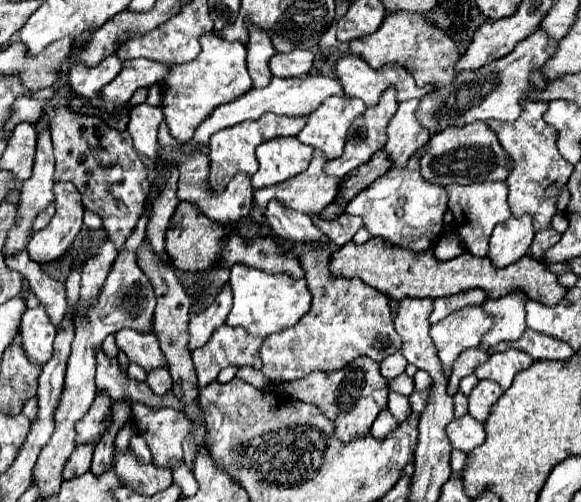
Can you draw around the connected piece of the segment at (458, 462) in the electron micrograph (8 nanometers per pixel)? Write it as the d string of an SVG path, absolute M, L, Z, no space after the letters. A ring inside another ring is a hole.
M454 450L452 452L452 474L462 474L462 470L466 468L466 454L464 452L458 452L458 450Z

